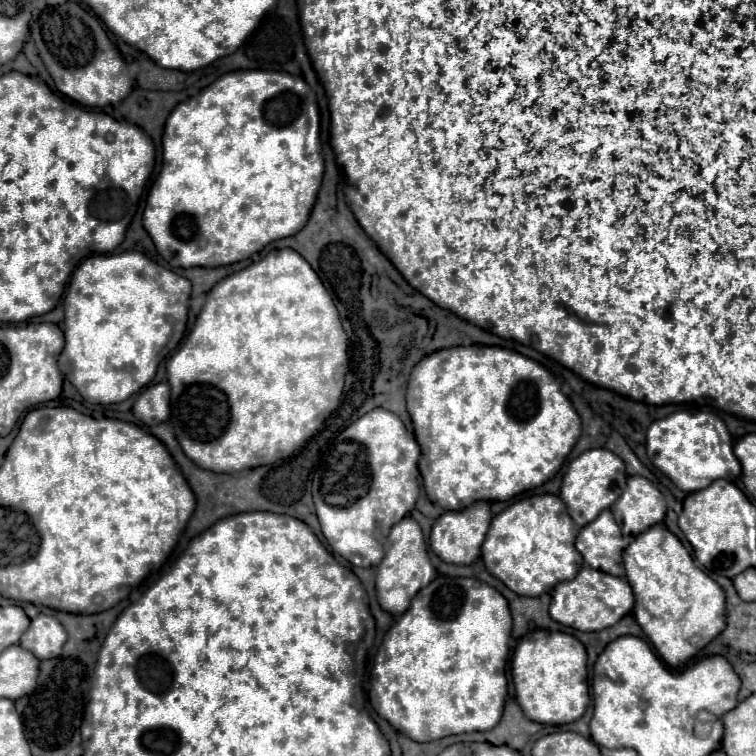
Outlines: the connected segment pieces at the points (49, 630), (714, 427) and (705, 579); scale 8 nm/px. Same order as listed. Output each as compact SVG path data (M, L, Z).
M38 614L20 640L20 646L24 650L30 650L38 660L58 658L62 654L64 644L66 630L54 616L48 614Z
M680 410L652 422L646 436L646 450L650 462L684 492L702 490L720 478L736 480L742 472L740 462L732 452L732 436L726 424L716 414L702 410Z
M654 524L634 538L624 550L624 568L630 586L634 584L634 618L666 664L684 666L724 630L722 588L694 564L682 542L664 524Z

